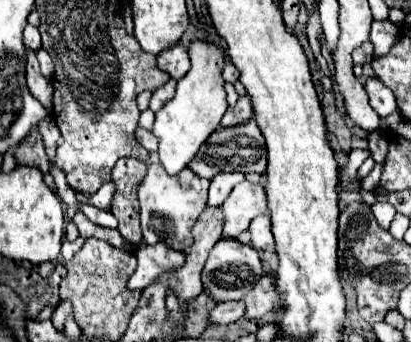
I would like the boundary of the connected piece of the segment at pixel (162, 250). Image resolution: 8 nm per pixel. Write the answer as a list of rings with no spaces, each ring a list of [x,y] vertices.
[[[141,243],[135,249],[135,257],[137,257],[137,269],[127,281],[129,289],[143,289],[149,283],[153,283],[161,271],[179,267],[179,263],[183,263],[183,253],[169,249],[165,243],[155,245]]]

